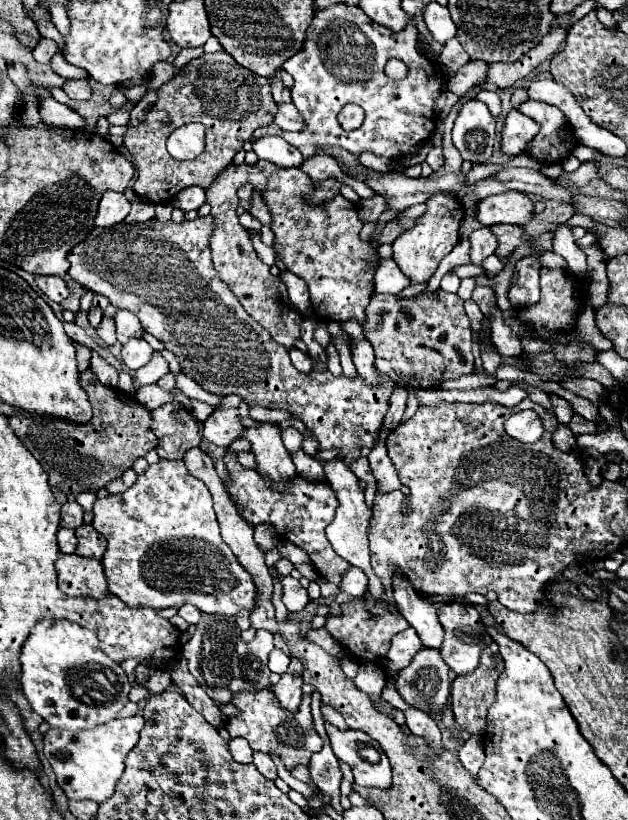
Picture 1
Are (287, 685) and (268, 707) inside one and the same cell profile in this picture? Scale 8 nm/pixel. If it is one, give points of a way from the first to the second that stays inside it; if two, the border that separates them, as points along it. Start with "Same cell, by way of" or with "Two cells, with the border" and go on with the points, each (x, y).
Two cells, with the border (271, 687), (272, 692), (276, 695), (276, 698)

